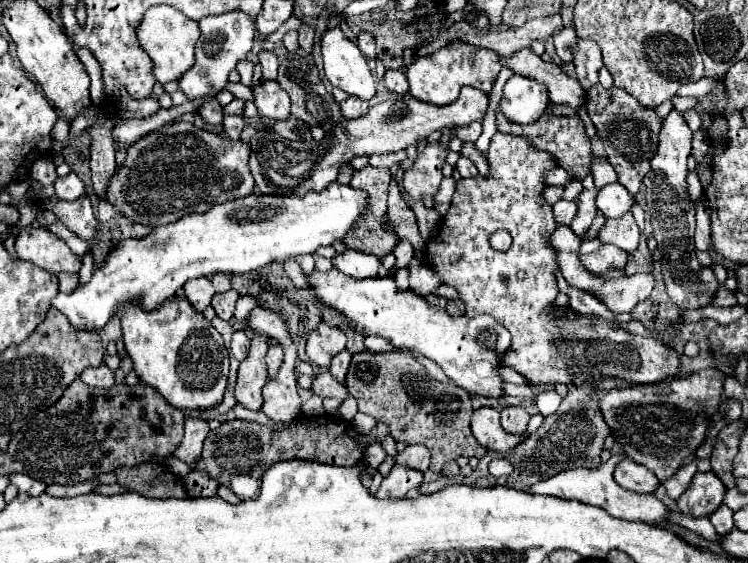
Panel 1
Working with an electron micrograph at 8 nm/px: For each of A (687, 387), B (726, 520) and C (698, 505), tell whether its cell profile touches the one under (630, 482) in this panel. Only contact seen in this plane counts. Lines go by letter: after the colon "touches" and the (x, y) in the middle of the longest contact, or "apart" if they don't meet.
A: touches (645, 467)
B: apart
C: apart

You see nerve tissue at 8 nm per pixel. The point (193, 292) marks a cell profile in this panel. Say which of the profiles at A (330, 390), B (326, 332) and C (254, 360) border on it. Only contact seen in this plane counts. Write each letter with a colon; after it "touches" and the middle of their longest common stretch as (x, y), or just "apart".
A: apart
B: apart
C: apart

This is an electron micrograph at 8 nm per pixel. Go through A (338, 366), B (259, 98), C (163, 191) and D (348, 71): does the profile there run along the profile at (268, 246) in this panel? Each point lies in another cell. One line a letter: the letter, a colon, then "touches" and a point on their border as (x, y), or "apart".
A: apart
B: apart
C: touches (204, 211)
D: apart

